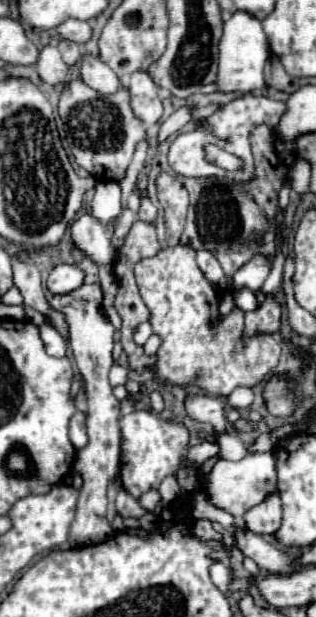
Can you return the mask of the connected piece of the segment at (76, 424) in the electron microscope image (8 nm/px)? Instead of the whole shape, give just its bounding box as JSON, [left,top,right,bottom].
[69,412,87,450]

